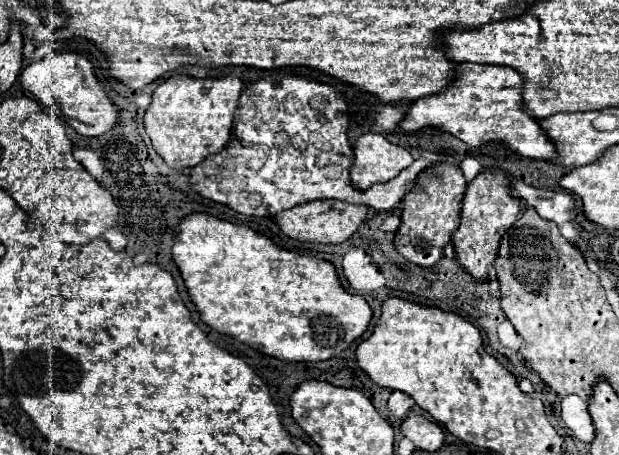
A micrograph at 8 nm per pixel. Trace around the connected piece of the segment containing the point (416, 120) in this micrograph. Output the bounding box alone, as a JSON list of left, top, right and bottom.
[400,63,558,161]

